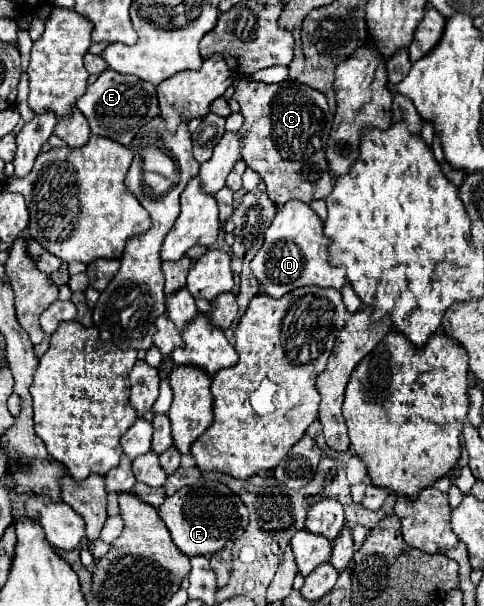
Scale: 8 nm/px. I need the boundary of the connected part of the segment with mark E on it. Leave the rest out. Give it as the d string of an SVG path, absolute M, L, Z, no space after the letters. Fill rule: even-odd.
M105 70L99 74L99 78L87 86L87 92L77 100L75 104L85 118L89 120L91 132L95 136L105 136L115 142L121 142L123 146L131 146L131 140L135 134L159 114L157 106L157 92L155 86L149 82L139 80L137 76L119 74L115 70Z

